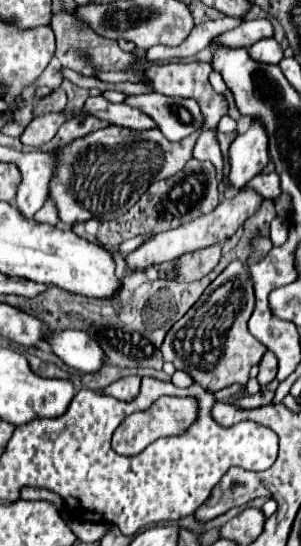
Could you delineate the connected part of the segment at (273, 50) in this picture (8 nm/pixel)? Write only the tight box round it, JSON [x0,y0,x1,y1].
[248,37,282,63]

